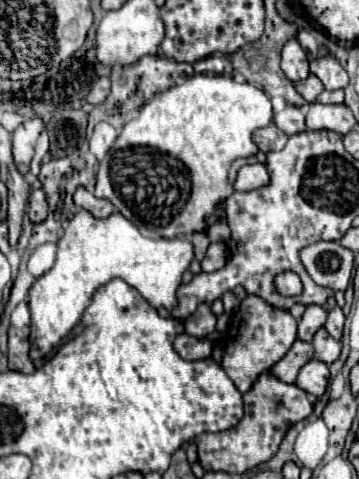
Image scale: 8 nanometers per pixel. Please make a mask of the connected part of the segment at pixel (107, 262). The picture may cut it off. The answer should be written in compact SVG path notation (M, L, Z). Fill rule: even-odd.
M81 209L57 241L57 261L53 269L39 277L29 289L31 359L47 357L79 323L95 289L115 277L121 277L135 287L149 305L171 311L177 305L175 291L181 285L181 275L191 259L193 245L185 239L151 239L141 235L141 231L119 211L107 219L95 219Z

